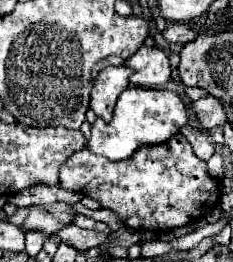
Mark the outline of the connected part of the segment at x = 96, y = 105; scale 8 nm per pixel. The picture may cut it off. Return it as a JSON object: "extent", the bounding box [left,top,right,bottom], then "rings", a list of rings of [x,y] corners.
{"extent":[91,67,129,123],"rings":[[[105,67],[99,77],[93,79],[91,89],[91,109],[97,117],[103,117],[107,123],[111,121],[113,107],[117,97],[129,87],[129,67]]]}

